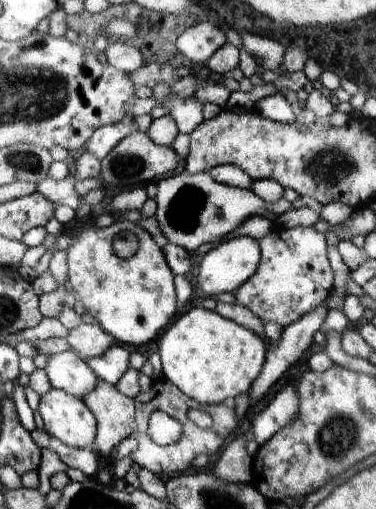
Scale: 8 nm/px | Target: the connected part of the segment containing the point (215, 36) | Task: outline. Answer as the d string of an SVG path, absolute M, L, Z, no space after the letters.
M199 22L189 26L179 35L176 46L189 61L205 65L211 55L227 42L217 25Z

